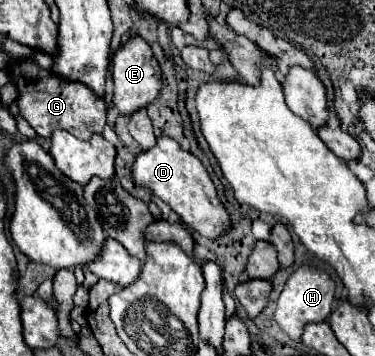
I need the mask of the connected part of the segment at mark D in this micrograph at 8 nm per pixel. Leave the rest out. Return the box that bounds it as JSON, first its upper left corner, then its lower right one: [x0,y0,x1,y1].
[131,136,229,238]

